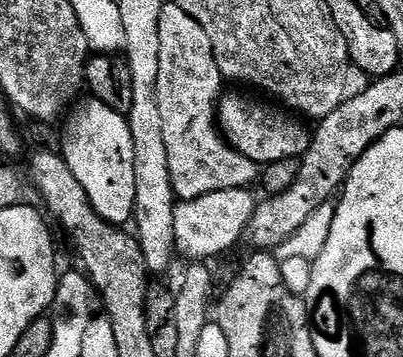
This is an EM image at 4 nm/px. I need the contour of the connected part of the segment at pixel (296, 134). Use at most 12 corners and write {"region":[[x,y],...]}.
{"region":[[222,93],[217,125],[247,160],[307,152],[310,127],[276,105]]}

